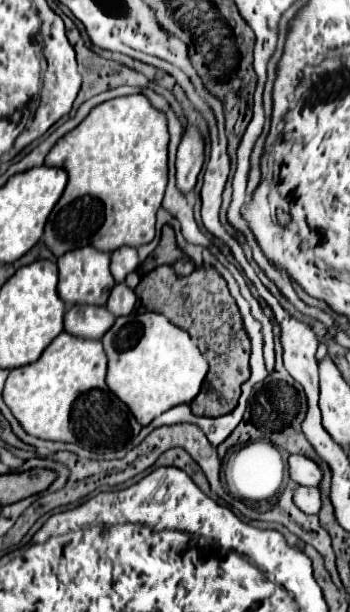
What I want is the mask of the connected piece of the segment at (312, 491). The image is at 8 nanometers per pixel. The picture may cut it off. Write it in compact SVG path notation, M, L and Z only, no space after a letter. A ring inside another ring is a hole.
M297 487L295 489L295 505L303 509L307 515L319 515L321 511L321 493L315 487Z

